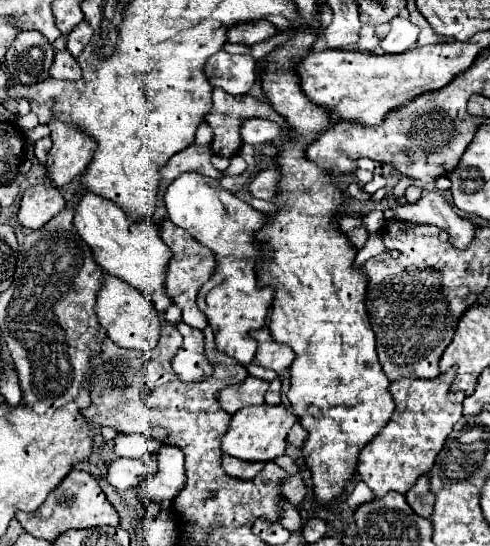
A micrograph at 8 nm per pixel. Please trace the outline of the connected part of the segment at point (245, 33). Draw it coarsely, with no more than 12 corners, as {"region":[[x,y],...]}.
{"region":[[269,20],[231,26],[227,42],[251,46],[277,28]]}

